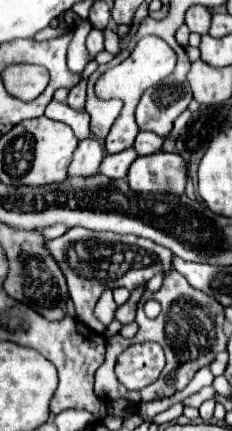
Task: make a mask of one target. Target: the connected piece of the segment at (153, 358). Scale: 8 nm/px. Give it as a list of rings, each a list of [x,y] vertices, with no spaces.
[[[141,342],[121,352],[117,360],[117,378],[129,390],[139,390],[157,380],[165,366],[163,348],[157,342]]]

